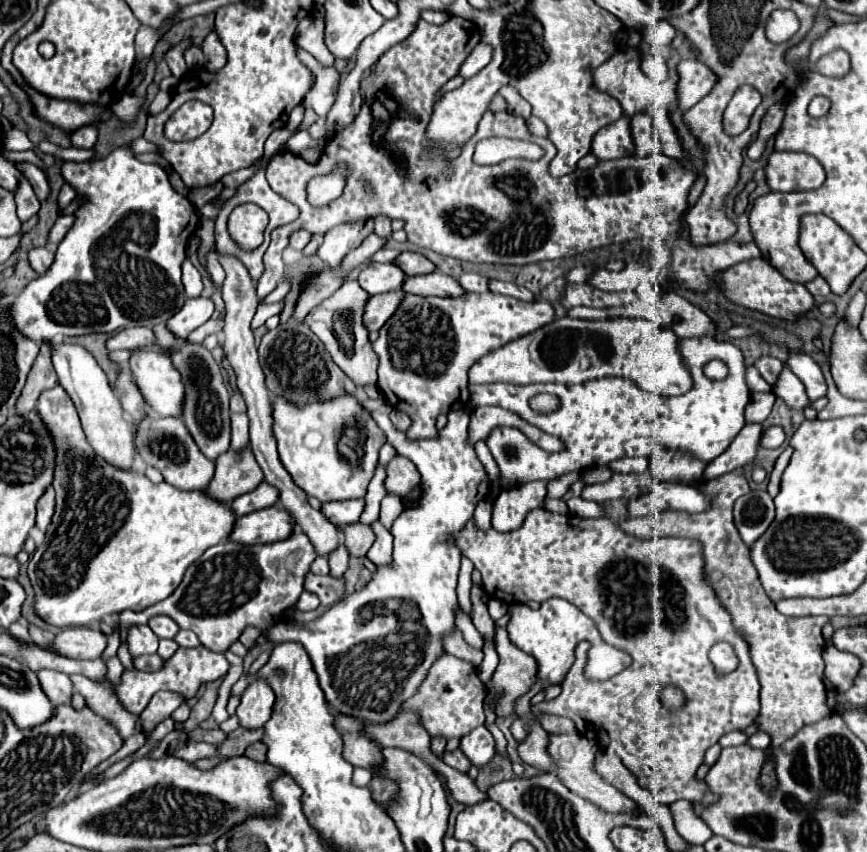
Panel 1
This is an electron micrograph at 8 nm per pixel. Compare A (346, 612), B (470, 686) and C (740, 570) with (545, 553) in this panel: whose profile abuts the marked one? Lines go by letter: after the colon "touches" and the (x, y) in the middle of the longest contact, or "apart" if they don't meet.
A: touches (456, 537)
B: apart
C: touches (713, 592)

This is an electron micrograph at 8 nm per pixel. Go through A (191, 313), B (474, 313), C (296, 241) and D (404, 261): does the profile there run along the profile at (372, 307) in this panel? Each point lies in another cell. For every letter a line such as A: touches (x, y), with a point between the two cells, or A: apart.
A: apart
B: touches (392, 314)
C: apart
D: apart

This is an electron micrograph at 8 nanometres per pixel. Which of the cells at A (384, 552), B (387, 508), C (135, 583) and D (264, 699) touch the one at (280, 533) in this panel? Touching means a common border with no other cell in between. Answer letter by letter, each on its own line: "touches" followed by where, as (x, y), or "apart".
A: apart
B: apart
C: touches (231, 528)
D: apart

